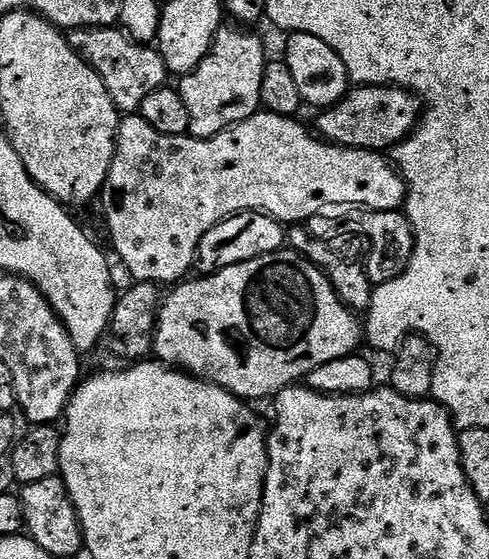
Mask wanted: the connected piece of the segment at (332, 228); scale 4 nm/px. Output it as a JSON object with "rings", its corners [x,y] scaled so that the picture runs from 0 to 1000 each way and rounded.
{"rings":[[[667,369],[626,397],[630,420],[661,429],[681,429],[693,422],[732,422],[748,431],[748,478],[757,504],[767,512],[806,504],[830,483],[847,454],[851,428],[834,388],[816,379],[755,379],[748,372],[701,372]]]}

